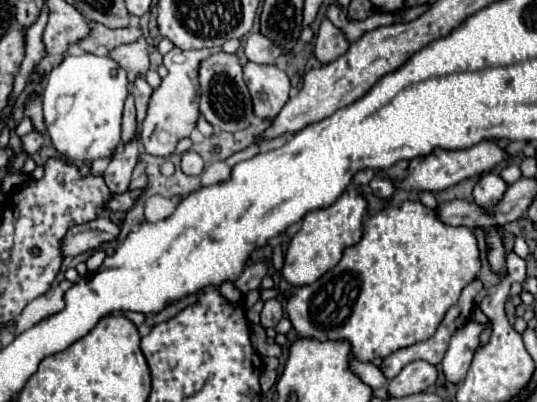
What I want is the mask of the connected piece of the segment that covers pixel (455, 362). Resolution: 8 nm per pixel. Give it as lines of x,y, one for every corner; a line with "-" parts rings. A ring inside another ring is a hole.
471,320
461,330
457,330
457,334
453,334
449,342
449,350
441,362
441,368
445,372
445,378
449,378
449,382
457,384
465,378
465,372
479,346
479,336
485,328
491,328
491,322
481,324

